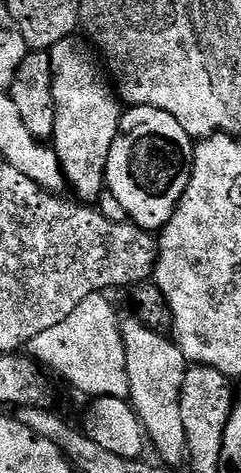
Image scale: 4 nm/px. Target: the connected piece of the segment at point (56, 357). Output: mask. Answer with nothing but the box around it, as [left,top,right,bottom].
[27,293,129,397]

